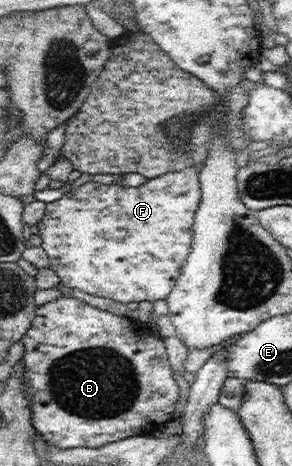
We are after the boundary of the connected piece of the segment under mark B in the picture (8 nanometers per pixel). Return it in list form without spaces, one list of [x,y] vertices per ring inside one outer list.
[[[64,294],[58,300],[39,305],[30,329],[20,341],[25,347],[23,393],[31,401],[32,423],[45,445],[62,449],[99,448],[132,436],[150,436],[163,428],[176,411],[180,388],[172,376],[165,340],[153,336],[148,323],[116,316]]]

